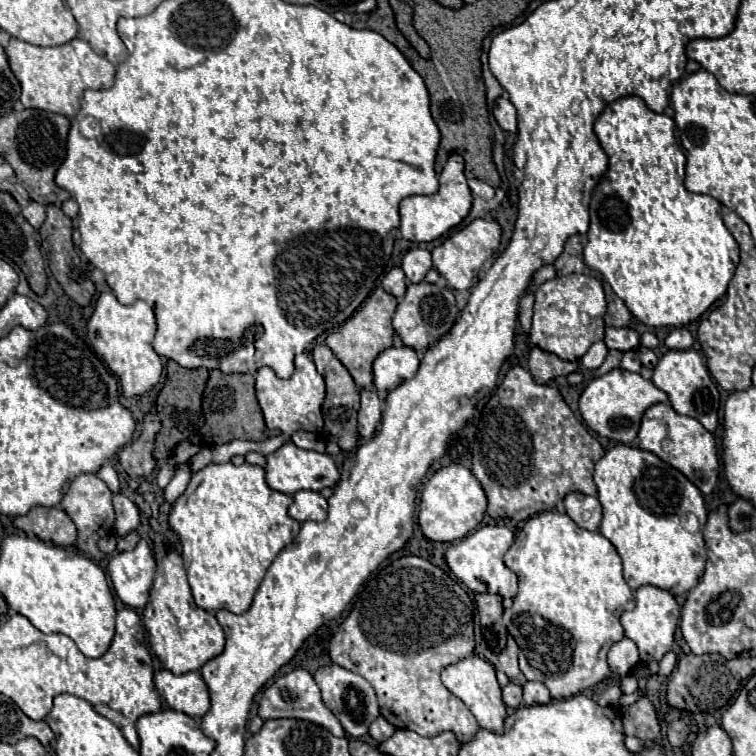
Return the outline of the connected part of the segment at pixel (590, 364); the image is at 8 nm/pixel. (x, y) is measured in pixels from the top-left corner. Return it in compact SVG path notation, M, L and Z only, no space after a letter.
M596 341L596 343L588 349L588 353L580 359L580 367L582 367L582 369L592 369L592 371L598 369L598 367L602 365L606 353L608 353L608 349L606 349L604 341Z

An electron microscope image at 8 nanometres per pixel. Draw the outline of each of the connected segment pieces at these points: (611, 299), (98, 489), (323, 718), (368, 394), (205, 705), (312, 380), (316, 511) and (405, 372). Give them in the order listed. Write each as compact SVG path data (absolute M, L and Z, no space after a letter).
M604 283L604 291L606 291L606 303L608 303L608 309L606 309L606 325L612 325L612 327L628 327L630 325L630 311L626 309L626 305L622 303L622 299L618 299L612 291L612 287Z
M84 473L84 475L78 475L72 483L70 483L70 489L66 491L64 499L62 499L62 509L68 513L68 517L74 521L76 529L78 529L78 539L76 539L76 545L78 545L78 551L82 551L84 555L96 559L96 561L102 561L106 555L98 549L98 541L102 537L108 537L114 529L114 509L112 509L112 491L106 487L106 483L102 479L98 479L96 475L92 473Z
M294 669L288 675L282 675L276 679L276 683L272 683L258 705L258 715L266 721L266 719L302 719L302 721L310 721L314 725L320 725L324 729L328 729L334 737L344 737L344 729L338 723L338 719L332 715L332 711L322 703L320 697L320 689L314 683L312 675L306 669Z
M362 391L362 407L358 411L358 435L368 441L382 417L382 401L378 399L376 391Z
M160 669L154 673L154 683L174 711L200 719L210 709L208 687L200 673L174 675L168 669Z
M302 353L296 355L296 371L290 379L280 379L274 369L260 367L256 373L256 399L262 407L264 421L268 429L280 429L282 433L296 433L296 431L320 431L322 421L322 401L324 401L324 377L316 371L314 361L310 355Z
M298 491L294 503L288 509L288 515L300 523L304 521L324 521L328 511L326 499L316 491Z
M390 347L382 351L374 361L374 387L376 391L392 391L396 385L412 379L418 369L416 351L410 347Z

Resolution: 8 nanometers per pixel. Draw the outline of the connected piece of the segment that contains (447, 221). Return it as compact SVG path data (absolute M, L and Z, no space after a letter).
M450 155L444 171L440 173L440 189L434 195L412 195L400 201L400 233L408 241L426 243L442 237L452 227L460 225L462 219L470 213L472 193L464 175L464 159L460 155Z

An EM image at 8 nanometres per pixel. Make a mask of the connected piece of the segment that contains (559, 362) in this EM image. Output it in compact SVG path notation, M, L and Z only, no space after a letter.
M534 347L530 353L530 359L528 359L528 367L530 367L532 377L538 383L548 383L560 375L574 373L578 369L578 363L576 361L564 361L564 359L556 357L554 353L548 353L540 347Z

